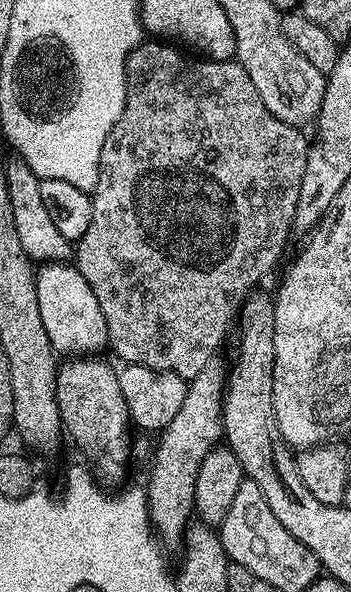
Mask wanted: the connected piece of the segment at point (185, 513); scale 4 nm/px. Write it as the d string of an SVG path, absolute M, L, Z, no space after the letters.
M213 362L194 379L188 381L186 399L182 410L159 433L160 445L152 460L152 473L148 476L148 513L152 519L155 535L165 545L179 545L184 538L184 529L194 516L194 482L202 466L202 458L221 443L224 435L224 385L226 368Z

